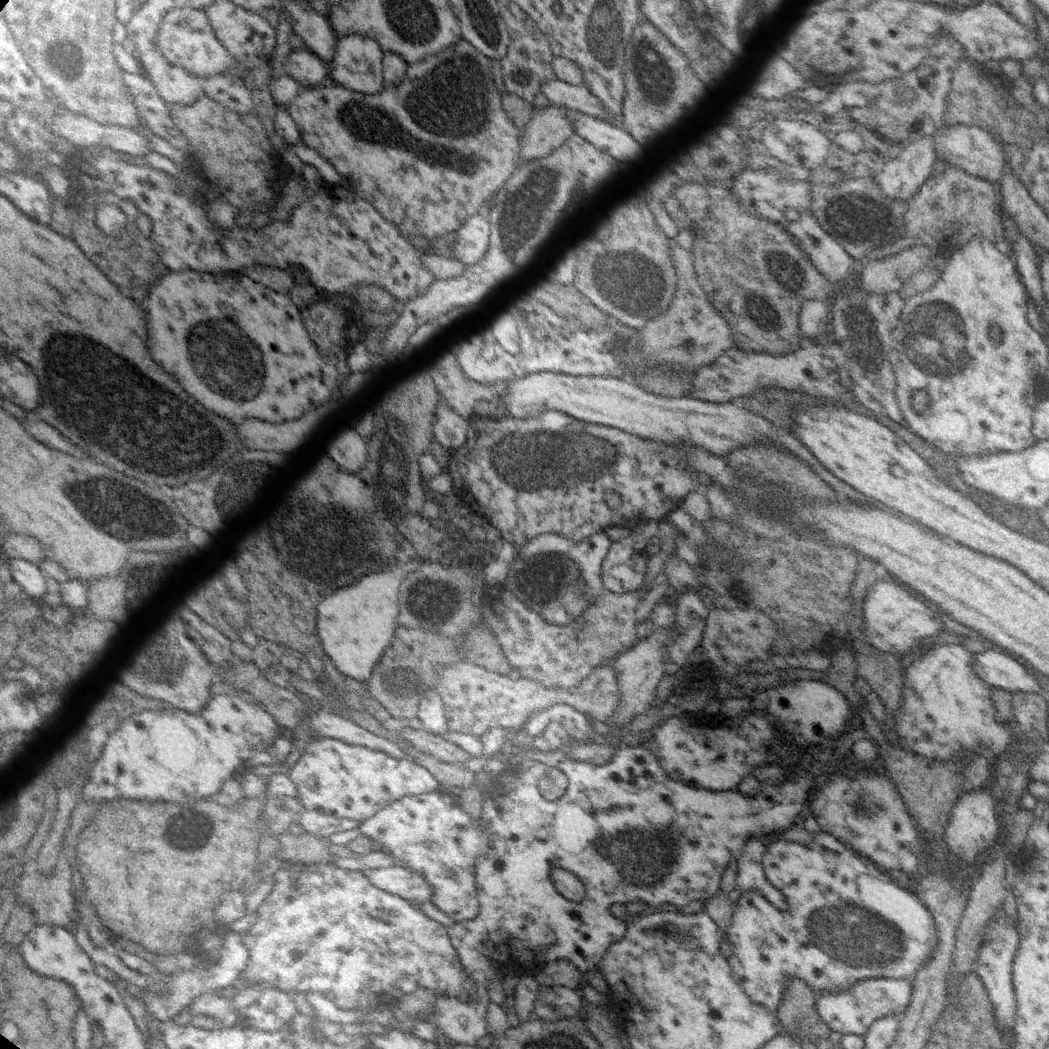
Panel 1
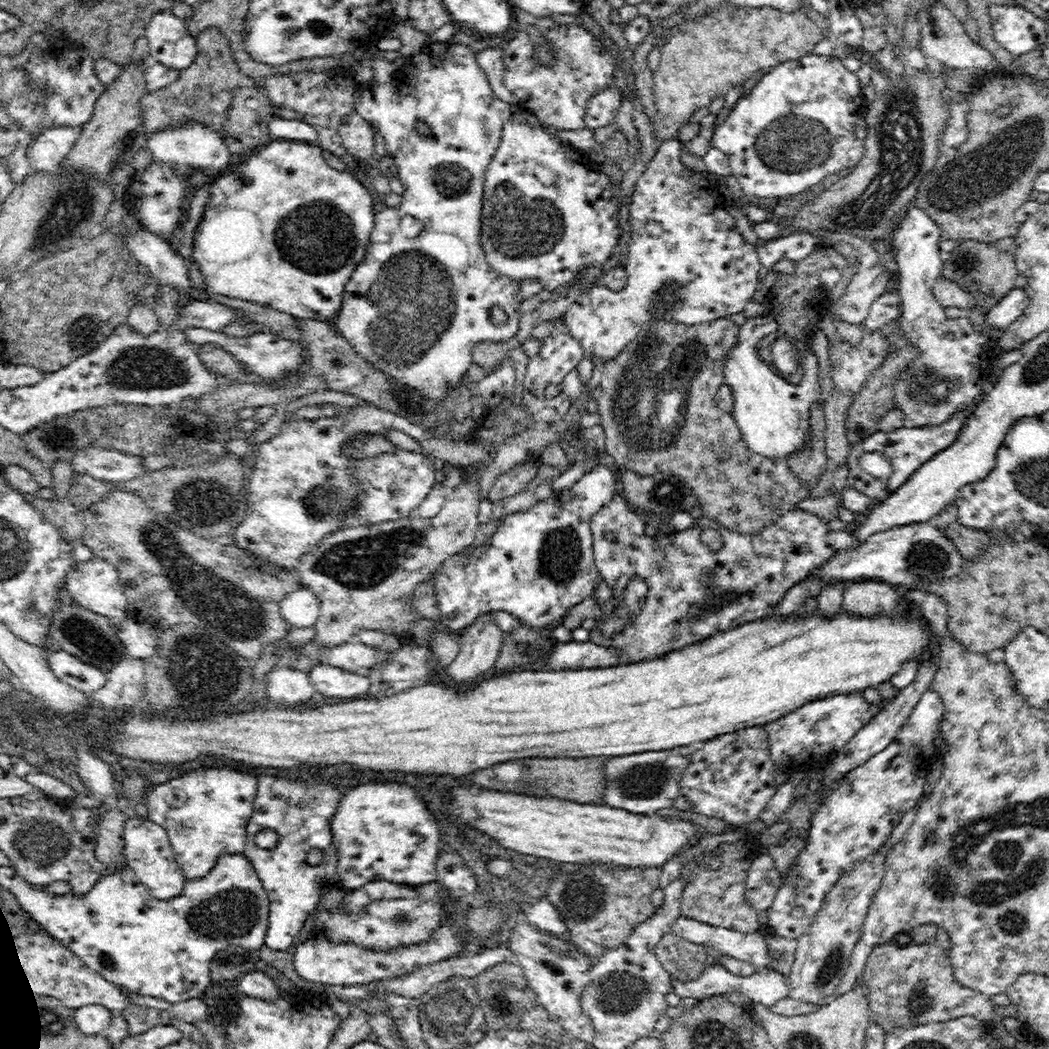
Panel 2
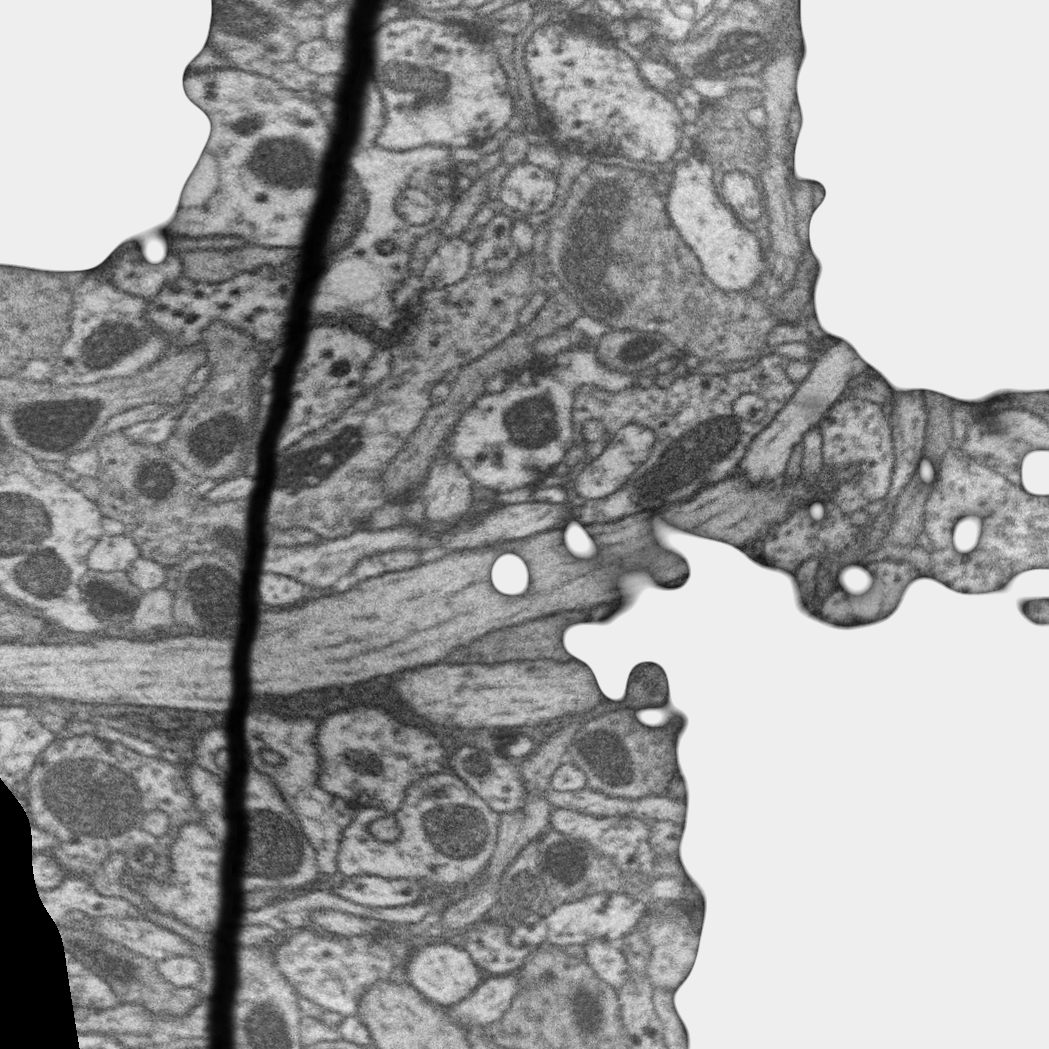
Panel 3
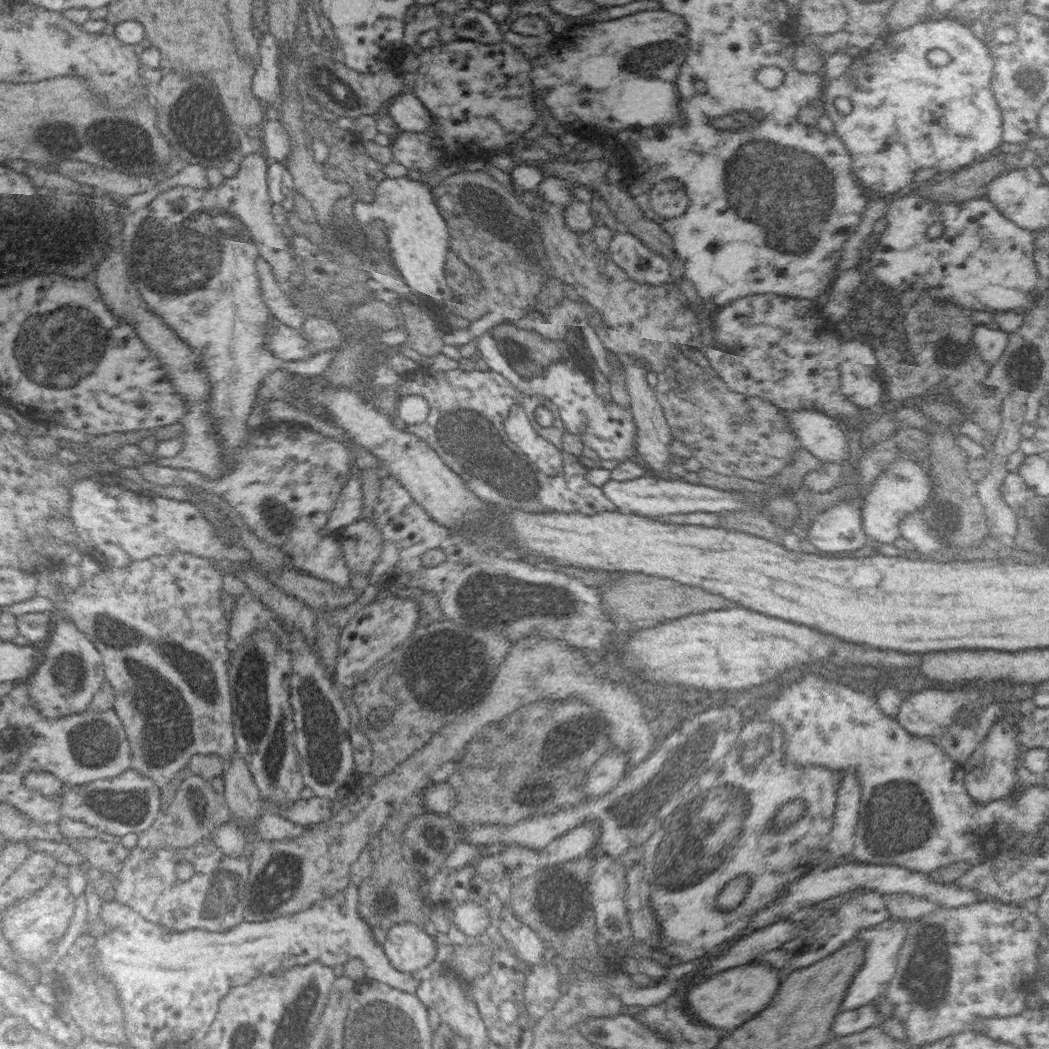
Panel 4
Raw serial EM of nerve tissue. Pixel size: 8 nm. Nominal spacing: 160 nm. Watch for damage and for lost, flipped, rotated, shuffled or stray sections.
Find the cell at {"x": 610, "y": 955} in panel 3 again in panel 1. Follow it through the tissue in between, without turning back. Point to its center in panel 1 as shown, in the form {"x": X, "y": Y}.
{"x": 901, "y": 176}

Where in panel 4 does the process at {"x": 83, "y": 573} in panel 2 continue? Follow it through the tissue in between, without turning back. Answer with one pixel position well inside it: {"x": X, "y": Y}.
{"x": 1036, "y": 474}

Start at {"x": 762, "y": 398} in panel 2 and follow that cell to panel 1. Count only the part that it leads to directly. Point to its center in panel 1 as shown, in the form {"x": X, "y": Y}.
{"x": 355, "y": 627}

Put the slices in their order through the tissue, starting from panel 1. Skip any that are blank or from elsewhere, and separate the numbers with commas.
1, 4, 3, 2

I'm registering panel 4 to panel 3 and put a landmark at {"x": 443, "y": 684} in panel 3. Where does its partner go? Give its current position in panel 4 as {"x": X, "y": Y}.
{"x": 723, "y": 635}

